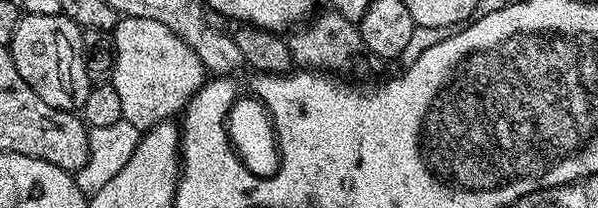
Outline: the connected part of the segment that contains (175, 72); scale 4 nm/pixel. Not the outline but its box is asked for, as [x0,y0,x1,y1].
[112,16,208,108]

